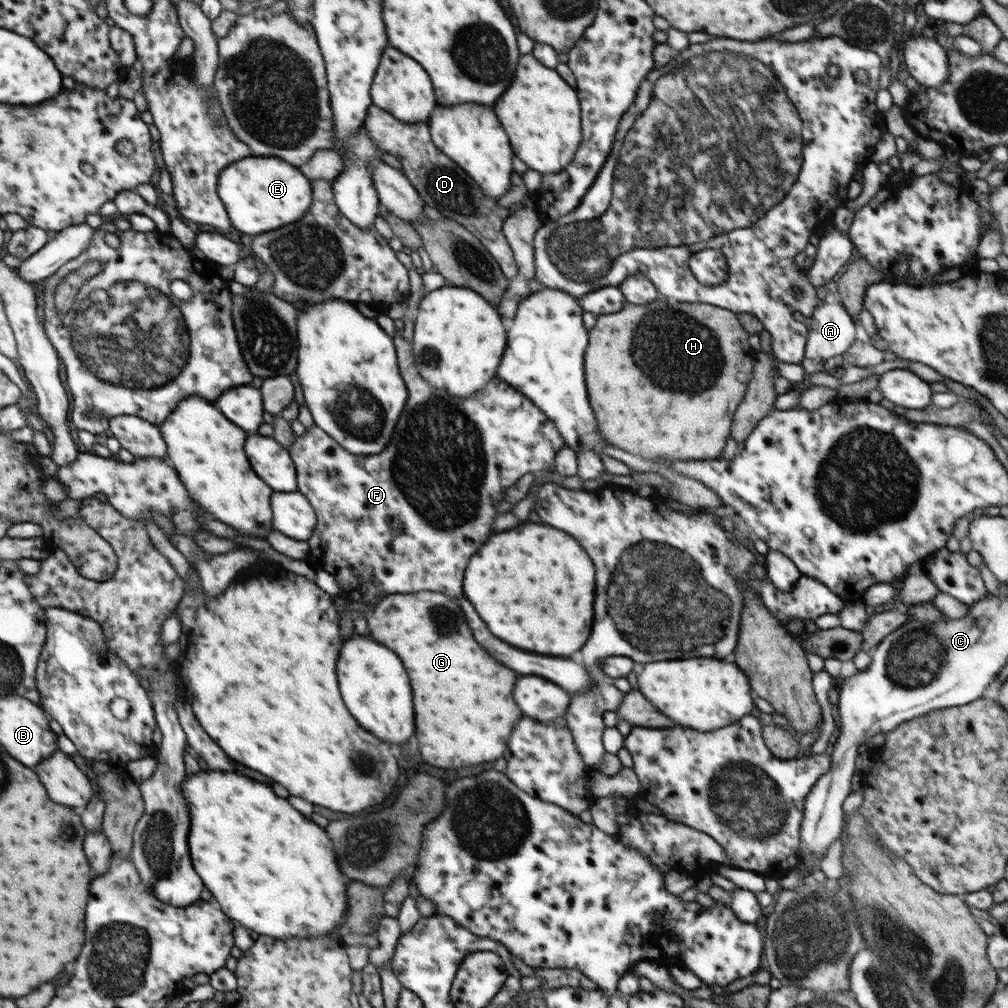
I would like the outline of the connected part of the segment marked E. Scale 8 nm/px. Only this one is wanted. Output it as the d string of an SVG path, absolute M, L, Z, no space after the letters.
M250 156L231 162L218 175L217 190L234 228L244 234L262 234L292 224L300 220L312 204L310 180L280 158Z

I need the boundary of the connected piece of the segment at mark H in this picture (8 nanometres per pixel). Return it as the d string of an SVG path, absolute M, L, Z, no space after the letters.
M657 298L645 305L626 303L618 312L597 315L596 325L589 330L589 343L583 359L585 366L585 383L587 384L590 407L596 417L598 431L607 444L622 448L630 454L648 458L648 460L682 460L704 461L716 459L730 437L734 414L747 391L747 384L753 377L753 364L756 350L749 344L750 334L740 325L736 313L726 308L706 303L686 303Z

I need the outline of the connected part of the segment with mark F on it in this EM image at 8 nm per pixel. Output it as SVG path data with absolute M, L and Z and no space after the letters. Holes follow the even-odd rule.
M399 330L393 337L393 341L397 350L399 371L408 391L408 402L396 424L392 440L386 445L386 448L375 455L351 455L344 447L326 435L326 432L323 432L318 426L313 426L308 428L303 436L296 436L296 441L288 450L297 471L298 491L308 499L317 518L317 525L308 541L310 550L306 561L314 569L324 570L336 578L342 591L340 596L354 602L372 604L371 610L378 604L378 597L381 597L380 600L382 600L382 596L389 594L432 591L448 596L460 596L463 590L462 578L464 578L464 570L469 558L490 536L490 530L492 530L490 520L494 520L495 504L504 500L506 489L512 484L516 484L518 479L525 474L538 471L553 472L556 453L565 445L564 438L560 436L560 432L556 430L556 426L546 417L546 414L542 413L527 396L518 392L513 385L496 376L491 378L478 392L467 397L455 397L446 391L440 392L434 385L427 383L427 380L421 377L417 364L414 362L413 348L401 337ZM388 516L398 516L403 522L404 530L398 534L392 532L390 527L384 524L388 520Z

